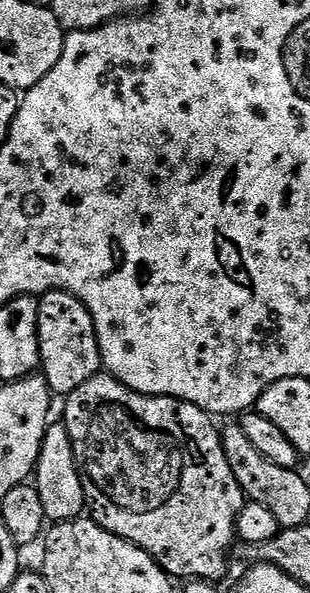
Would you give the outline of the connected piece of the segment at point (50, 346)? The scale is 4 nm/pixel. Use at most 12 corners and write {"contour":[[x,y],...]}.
{"contour":[[38,299],[40,374],[55,396],[103,370],[92,313]]}

